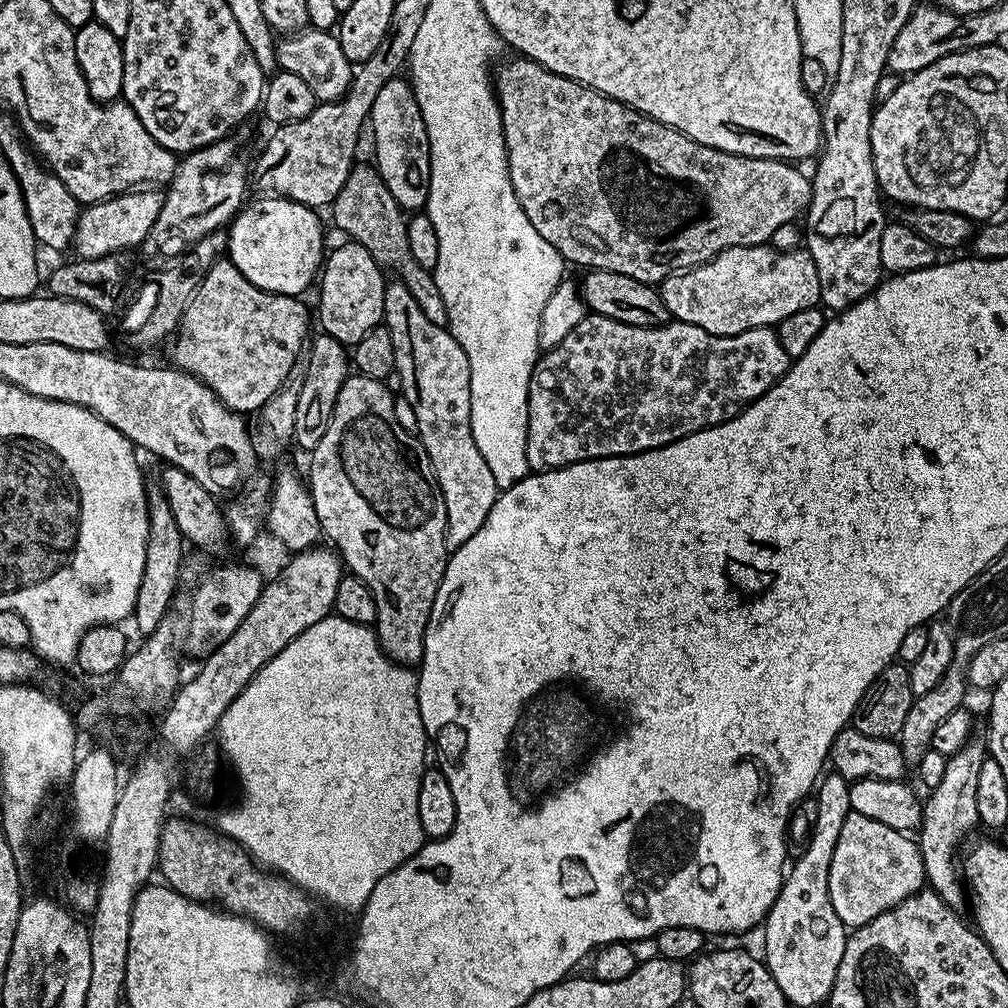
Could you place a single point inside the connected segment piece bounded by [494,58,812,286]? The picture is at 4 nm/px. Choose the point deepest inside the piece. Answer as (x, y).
(612, 189)

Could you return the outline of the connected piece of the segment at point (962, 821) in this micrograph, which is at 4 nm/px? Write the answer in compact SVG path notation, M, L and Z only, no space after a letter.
M973 738L954 755L947 757L942 782L927 793L922 804L922 819L918 829L918 843L926 884L936 892L942 902L951 908L963 909L966 904L966 880L962 875L962 856L960 847L964 839L978 828L978 774L982 774L982 762L986 758L986 744L983 739Z

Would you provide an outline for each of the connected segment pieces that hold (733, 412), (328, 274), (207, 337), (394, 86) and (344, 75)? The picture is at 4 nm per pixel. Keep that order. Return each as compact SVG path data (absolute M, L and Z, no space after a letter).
M595 314L585 315L582 322L578 322L578 326L574 326L574 330L570 330L570 334L566 334L566 338L562 338L562 342L558 342L558 346L547 349L536 361L532 377L528 383L528 467L532 472L549 472L555 468L565 468L568 464L577 464L578 462L586 462L587 460L601 460L602 458L610 458L611 456L635 456L638 452L649 452L651 448L665 448L667 444L672 444L675 440L686 438L695 432L703 432L704 429L726 422L730 418L734 418L744 408L749 408L755 400L760 399L762 394L766 394L770 390L770 386L774 386L787 374L790 367L790 357L786 354L786 350L782 346L779 335L772 328L751 328L742 334L734 334L733 336L719 336L718 334L710 334L706 330L702 330L693 324L681 324L679 322L669 322L663 324L660 328L643 328L642 326L630 326L626 322L618 322L614 318L606 318Z
M343 242L336 249L327 253L322 265L322 271L318 276L318 288L320 284L320 328L330 338L338 338L345 346L357 344L370 330L381 327L384 318L384 290L386 287L385 269L372 257L366 246Z
M231 258L216 260L189 298L181 314L172 344L171 363L181 372L203 380L207 388L232 412L255 414L286 382L290 370L301 359L309 339L308 308L303 299L262 290L234 266Z
M397 78L386 82L374 98L370 129L376 143L374 167L380 173L386 190L394 194L394 202L405 213L416 214L427 205L430 194L430 142L426 134L426 122L422 122L422 110L418 110L416 95L407 79Z
M311 26L302 32L285 35L275 41L276 63L281 69L290 74L298 74L314 98L322 104L335 104L344 97L352 85L354 65L348 61L340 45L339 35L323 28Z

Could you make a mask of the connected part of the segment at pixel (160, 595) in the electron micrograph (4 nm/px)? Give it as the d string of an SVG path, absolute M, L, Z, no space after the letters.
M152 482L146 488L148 494L148 542L146 544L146 566L142 572L142 582L138 586L138 598L132 611L136 628L141 637L147 638L151 632L158 630L164 616L169 615L172 599L176 596L176 587L180 584L180 567L184 564L184 535L174 522L174 513L166 494L159 483Z

